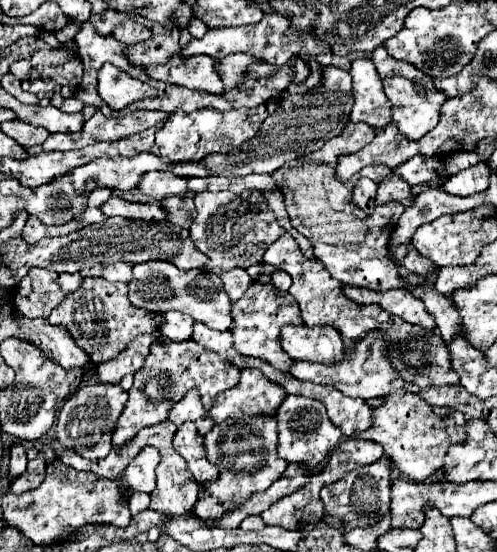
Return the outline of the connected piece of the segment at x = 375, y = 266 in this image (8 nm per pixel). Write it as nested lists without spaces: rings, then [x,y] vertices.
[[[348,122],[340,136],[330,138],[318,152],[298,158],[280,170],[272,172],[276,186],[282,190],[286,212],[294,228],[304,234],[312,248],[314,256],[322,260],[326,270],[332,278],[338,278],[342,284],[348,286],[364,286],[370,290],[390,290],[390,288],[408,288],[410,282],[400,276],[398,264],[390,258],[388,240],[394,230],[396,220],[404,212],[404,204],[392,200],[388,204],[376,206],[374,214],[366,214],[352,202],[354,184],[366,174],[374,182],[382,182],[386,176],[392,174],[388,166],[366,166],[358,174],[352,176],[350,182],[338,182],[334,176],[336,158],[348,154],[348,148],[366,146],[374,138],[374,128],[362,122]]]

